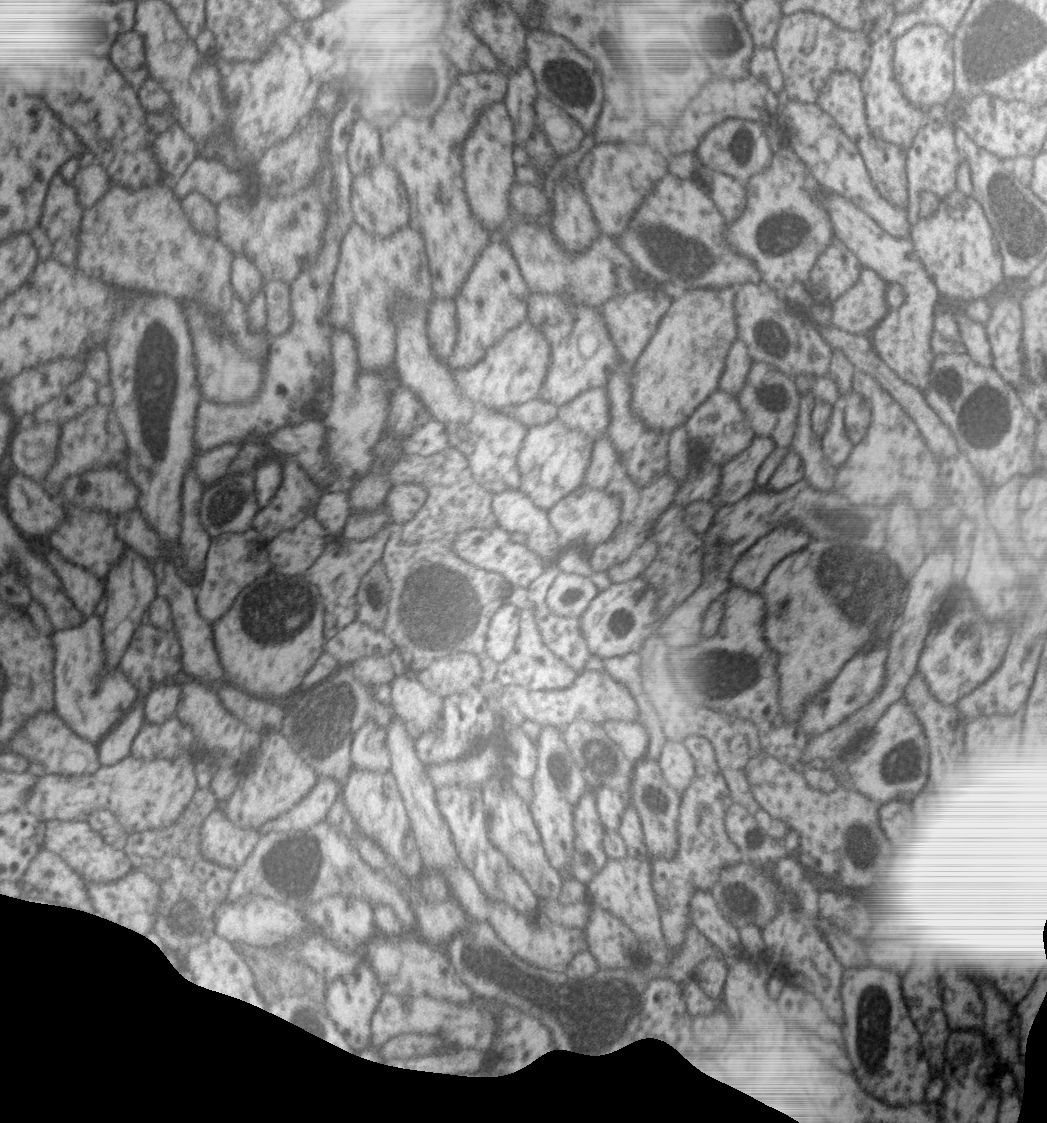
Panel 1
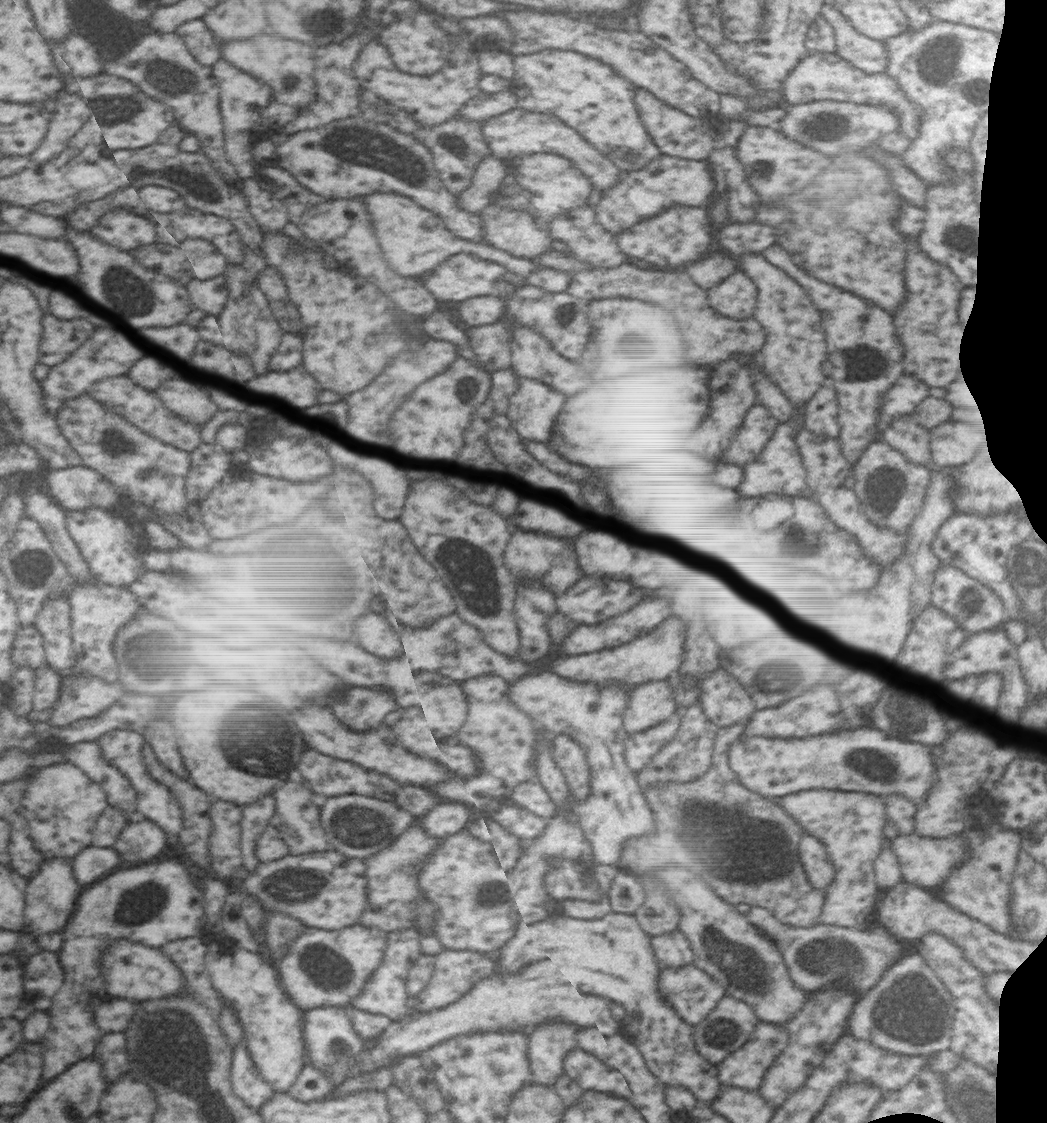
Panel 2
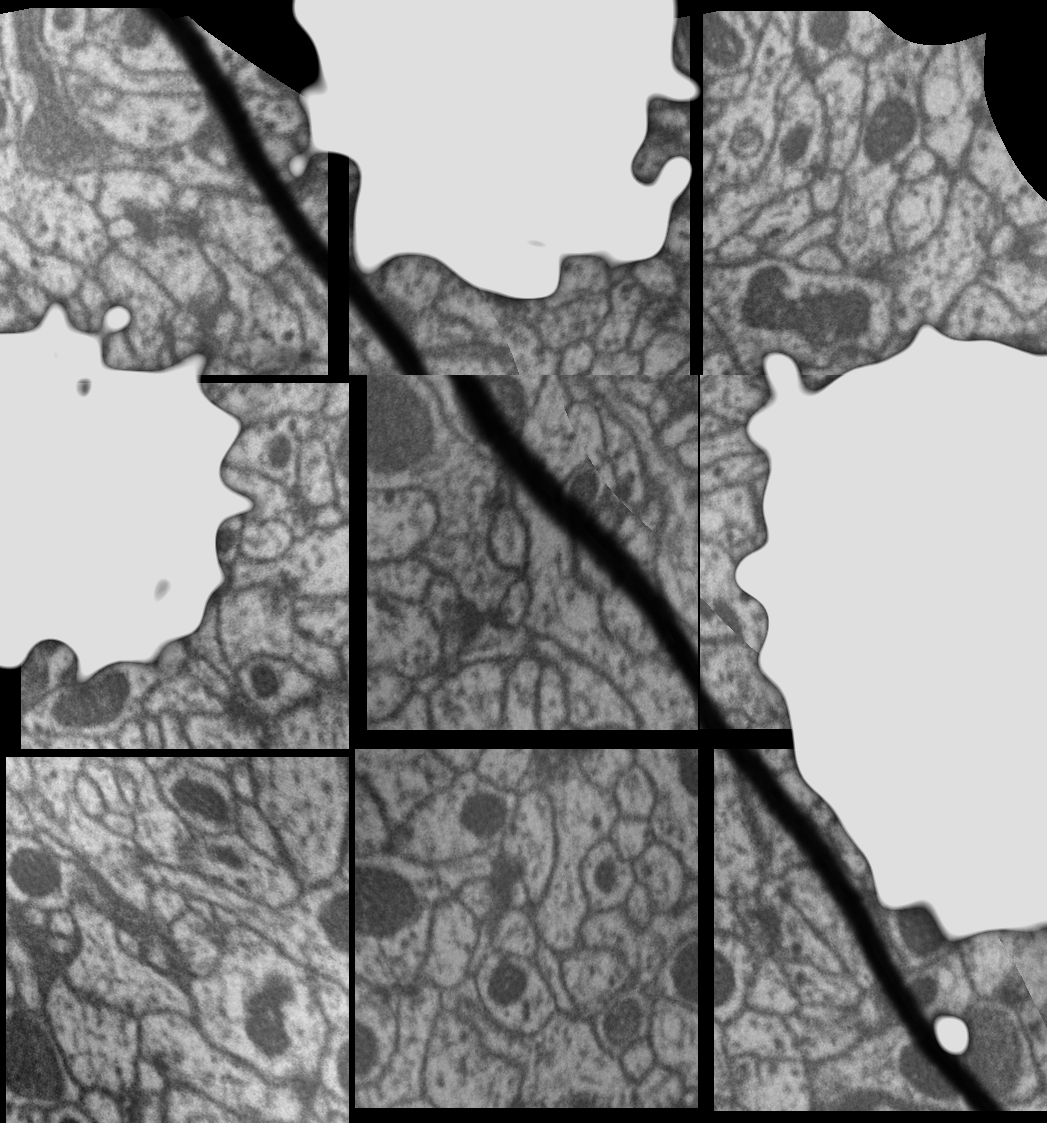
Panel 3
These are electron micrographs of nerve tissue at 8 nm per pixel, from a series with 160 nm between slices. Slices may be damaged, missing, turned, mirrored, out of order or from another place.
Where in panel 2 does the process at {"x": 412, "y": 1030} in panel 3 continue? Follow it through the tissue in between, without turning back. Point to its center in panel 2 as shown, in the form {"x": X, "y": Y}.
{"x": 908, "y": 393}

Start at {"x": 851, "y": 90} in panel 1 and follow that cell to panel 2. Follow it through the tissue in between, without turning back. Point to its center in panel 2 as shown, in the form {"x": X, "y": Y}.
{"x": 843, "y": 230}

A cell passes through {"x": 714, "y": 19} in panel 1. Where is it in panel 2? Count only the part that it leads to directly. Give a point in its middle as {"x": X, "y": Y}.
{"x": 913, "y": 441}

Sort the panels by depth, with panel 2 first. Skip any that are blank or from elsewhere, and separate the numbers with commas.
2, 1, 3

